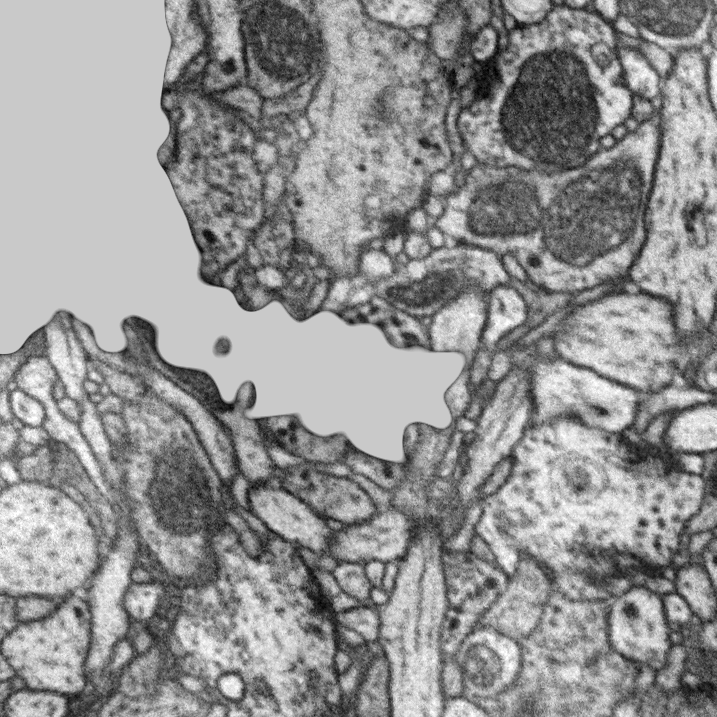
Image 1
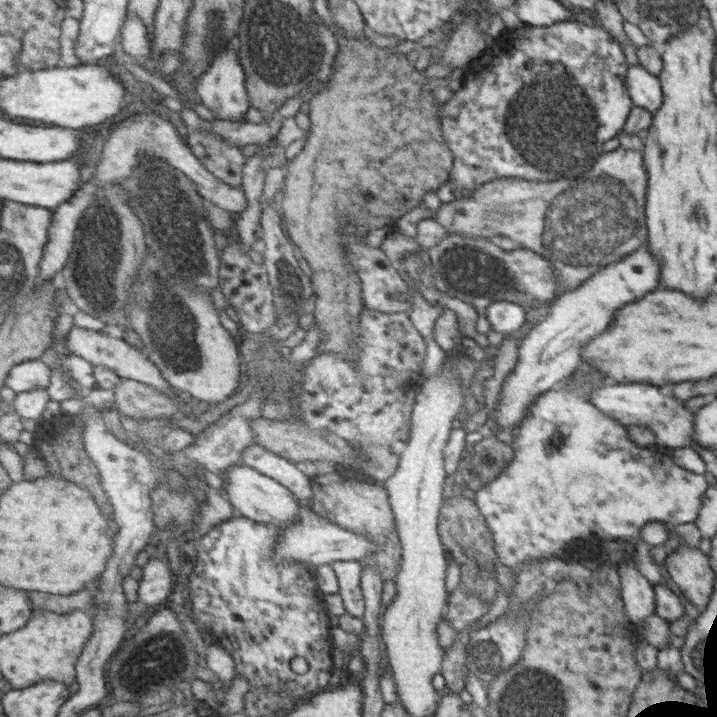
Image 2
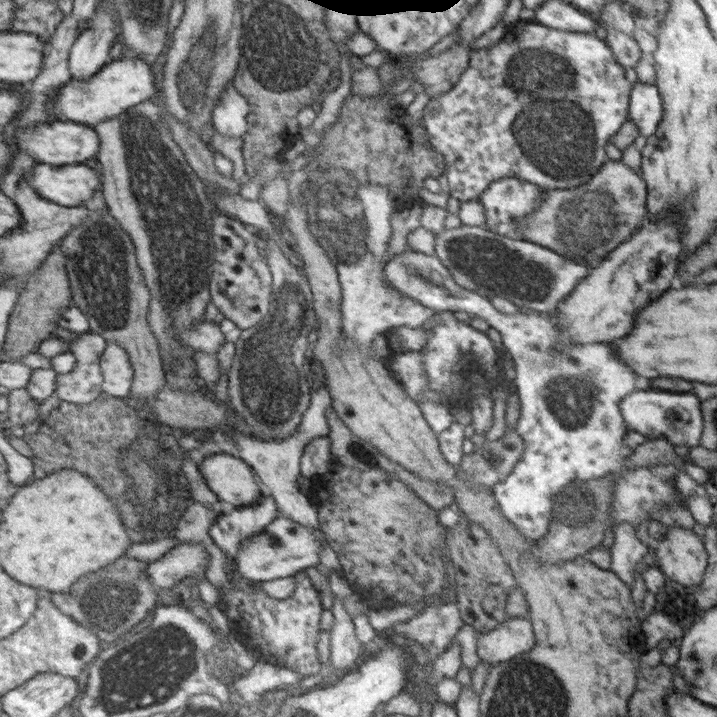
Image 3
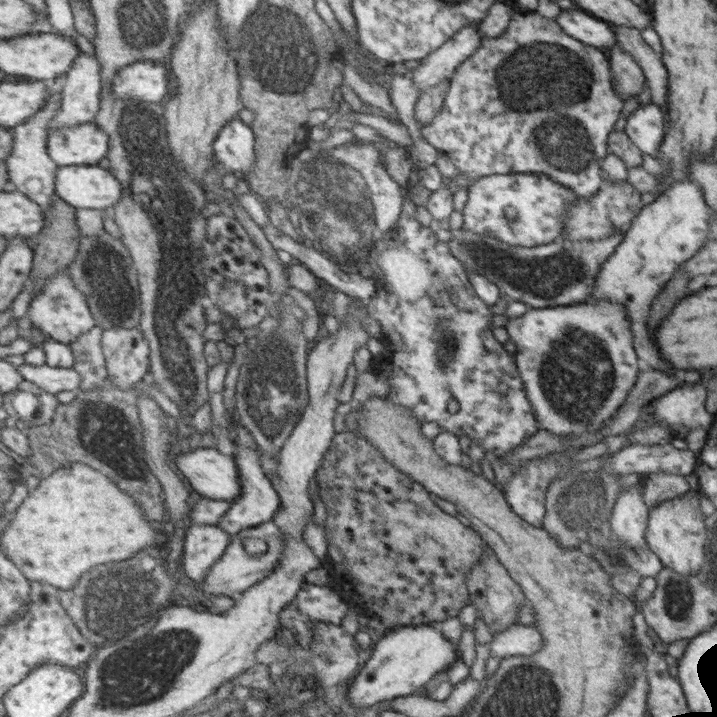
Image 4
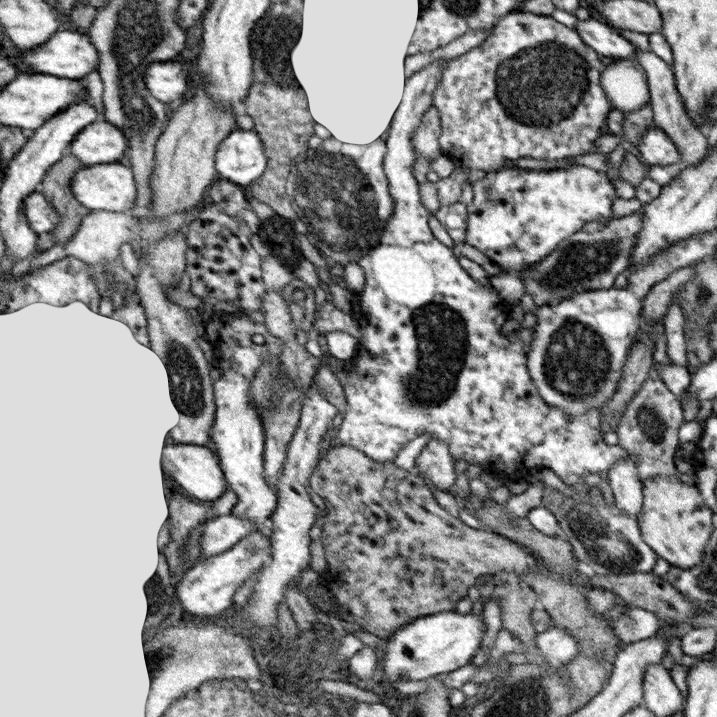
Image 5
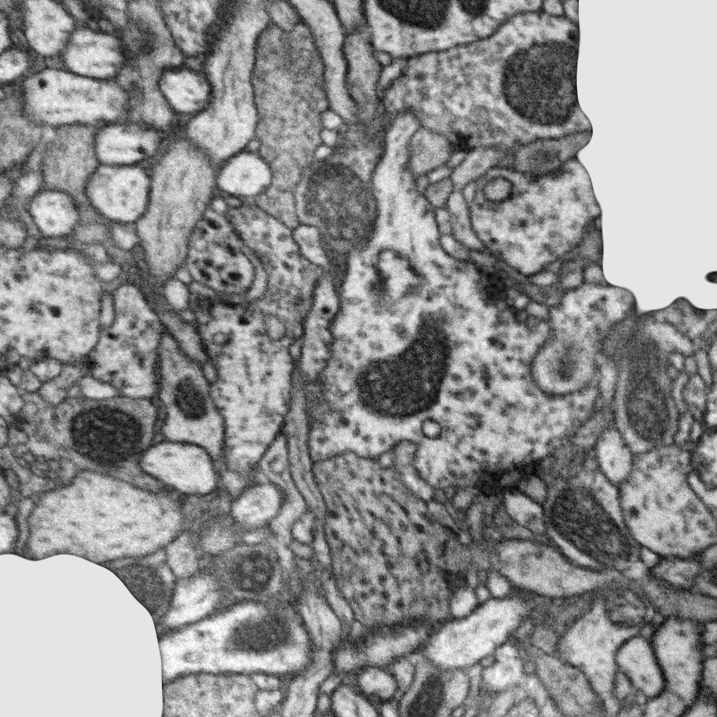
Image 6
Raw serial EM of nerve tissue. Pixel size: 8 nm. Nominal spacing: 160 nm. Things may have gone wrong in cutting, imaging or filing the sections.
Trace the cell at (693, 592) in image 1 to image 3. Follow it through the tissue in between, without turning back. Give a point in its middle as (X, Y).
(682, 554)

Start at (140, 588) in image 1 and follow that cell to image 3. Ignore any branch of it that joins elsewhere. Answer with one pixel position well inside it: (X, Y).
(191, 559)

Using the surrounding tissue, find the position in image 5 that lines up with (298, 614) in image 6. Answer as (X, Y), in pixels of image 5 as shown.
(293, 613)

